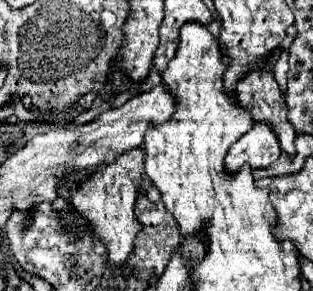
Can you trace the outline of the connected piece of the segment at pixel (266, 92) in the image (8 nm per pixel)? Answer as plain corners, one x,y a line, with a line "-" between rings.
265,68
265,72
249,72
241,84
237,84
237,94
241,106
249,108
255,122
265,120
275,126
275,132
281,142
281,150
287,154
295,152
295,132
289,124
285,108
285,94
281,92
275,74

